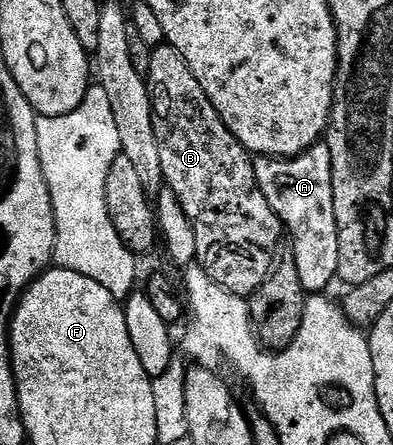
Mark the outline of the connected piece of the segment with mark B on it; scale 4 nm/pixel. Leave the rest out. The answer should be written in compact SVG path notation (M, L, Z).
M162 44L151 50L147 81L151 87L153 123L155 124L155 136L159 140L159 161L163 163L165 186L177 197L179 204L183 208L183 212L187 216L187 220L191 220L191 224L195 228L195 248L197 249L196 265L202 266L207 272L207 276L211 276L211 280L215 280L215 284L219 284L228 294L251 295L269 279L270 273L275 265L273 253L277 250L277 241L283 238L282 224L275 216L271 204L267 204L267 196L263 196L263 192L255 180L253 158L249 151L243 149L239 144L239 140L235 140L235 136L231 136L227 124L223 124L223 120L219 116L219 112L215 112L211 100L207 100L207 92L203 92L199 80L195 80L195 76L189 71L187 60L183 60L183 56L174 46Z

